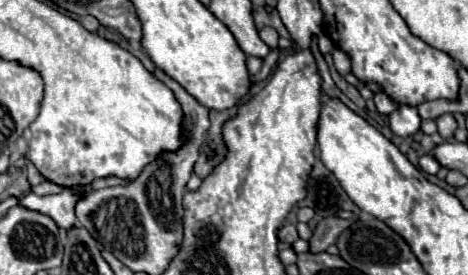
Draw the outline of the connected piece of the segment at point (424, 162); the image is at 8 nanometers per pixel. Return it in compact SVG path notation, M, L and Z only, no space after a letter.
M423 154L421 156L421 160L419 160L419 166L421 166L421 170L423 172L427 172L427 174L437 174L439 172L439 162L431 156L431 154Z

